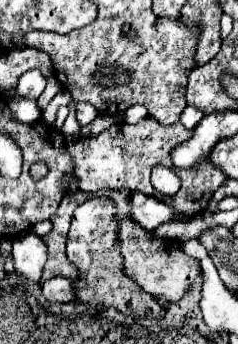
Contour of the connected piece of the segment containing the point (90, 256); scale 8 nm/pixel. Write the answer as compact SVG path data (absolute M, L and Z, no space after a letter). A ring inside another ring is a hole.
M96 197L96 199L82 203L72 215L70 233L68 233L68 241L66 241L66 255L74 263L74 267L79 270L78 279L72 281L76 301L84 303L88 307L94 307L94 309L114 307L132 317L150 317L150 319L162 321L166 315L164 305L156 297L146 293L134 279L130 279L124 273L124 259L120 255L118 237L116 237L118 223L114 221L114 213L116 211L114 211L114 205L110 199ZM108 257L110 257L108 263L100 263Z

